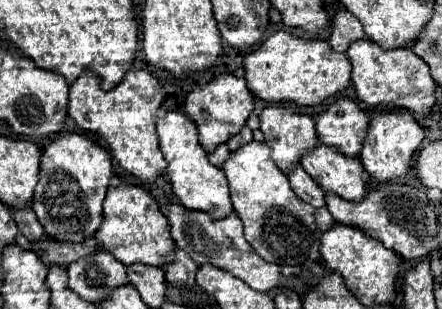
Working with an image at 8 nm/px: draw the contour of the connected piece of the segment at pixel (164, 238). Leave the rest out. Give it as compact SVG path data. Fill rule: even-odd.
M135 185L111 187L103 203L103 213L105 213L103 225L95 233L95 239L105 251L109 251L117 261L125 263L127 267L133 263L163 267L167 255L177 249L169 233L167 217L161 213L157 201L143 187Z

